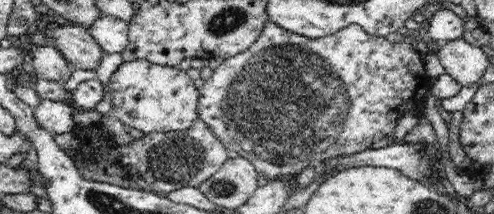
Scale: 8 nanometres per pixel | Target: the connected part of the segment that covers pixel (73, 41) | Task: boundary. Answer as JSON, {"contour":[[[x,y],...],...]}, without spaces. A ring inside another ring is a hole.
{"contour":[[[61,25],[51,29],[53,47],[74,69],[95,70],[105,53],[97,45],[87,28],[79,25]]]}

